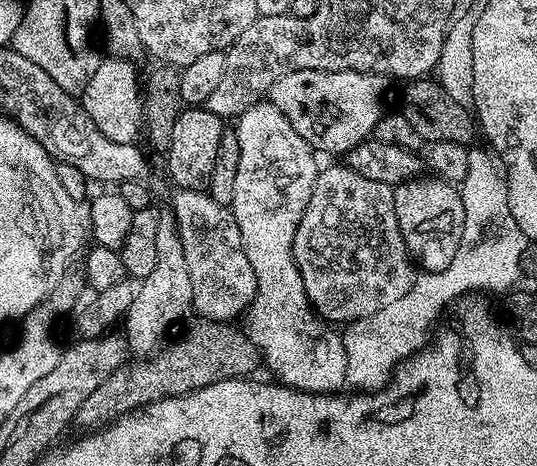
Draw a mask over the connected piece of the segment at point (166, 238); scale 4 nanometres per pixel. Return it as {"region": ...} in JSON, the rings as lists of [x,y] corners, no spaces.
{"region":[[[170,211],[160,213],[157,250],[158,260],[154,262],[154,271],[140,281],[138,295],[134,295],[134,303],[130,303],[122,321],[122,334],[129,343],[129,354],[136,359],[151,358],[165,344],[164,336],[171,331],[172,324],[182,320],[184,312],[192,309],[190,270],[186,267],[186,257],[182,255],[176,216]]]}

